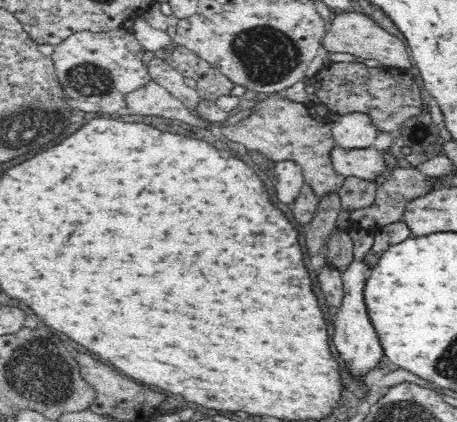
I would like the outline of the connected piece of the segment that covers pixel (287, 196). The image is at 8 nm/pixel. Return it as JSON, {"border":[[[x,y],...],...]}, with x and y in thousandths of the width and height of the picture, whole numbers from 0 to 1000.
{"border":[[[624,377],[602,384],[602,429],[606,429],[606,472],[615,481],[637,483],[654,464],[667,434],[661,396],[643,382]]]}

